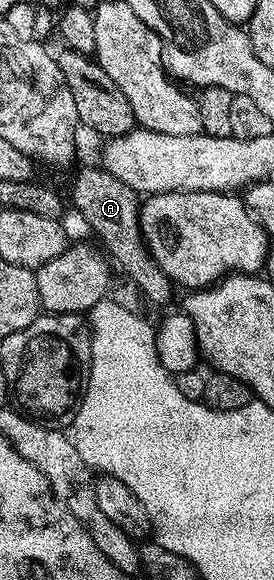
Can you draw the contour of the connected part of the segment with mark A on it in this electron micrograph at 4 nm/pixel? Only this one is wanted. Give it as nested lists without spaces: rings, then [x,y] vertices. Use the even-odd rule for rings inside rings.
[[[105,167],[97,168],[82,169],[74,177],[70,197],[74,200],[79,215],[86,220],[87,227],[102,240],[101,248],[108,254],[109,260],[115,266],[118,264],[130,276],[131,283],[152,304],[168,304],[172,283],[168,275],[164,275],[164,271],[160,271],[160,267],[150,258],[150,252],[142,242],[142,234],[138,228],[139,194],[132,187],[120,183],[120,179],[116,179],[116,175],[112,175]]]

